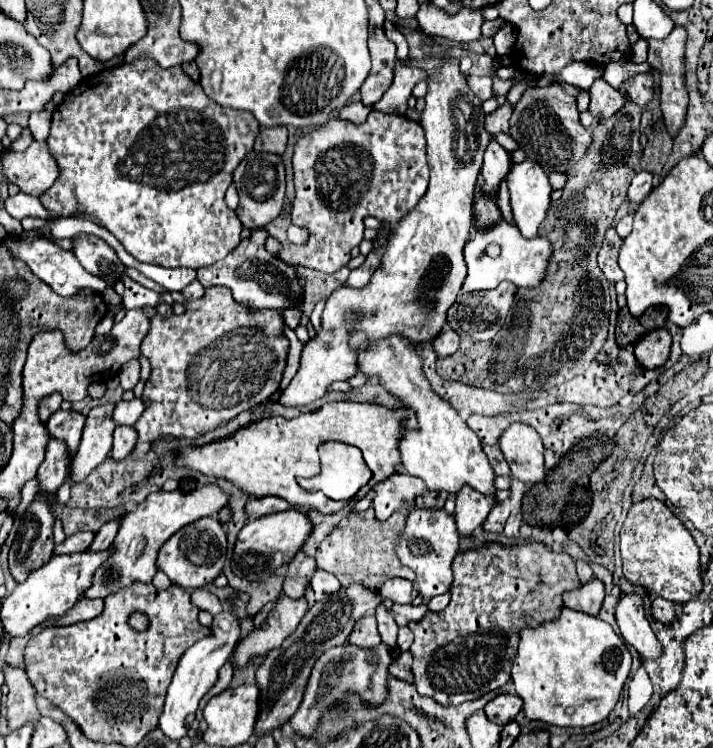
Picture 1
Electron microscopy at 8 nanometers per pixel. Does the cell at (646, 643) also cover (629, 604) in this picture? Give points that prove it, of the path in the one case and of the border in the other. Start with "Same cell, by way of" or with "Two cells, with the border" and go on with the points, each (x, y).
Same cell, by way of (647, 642)

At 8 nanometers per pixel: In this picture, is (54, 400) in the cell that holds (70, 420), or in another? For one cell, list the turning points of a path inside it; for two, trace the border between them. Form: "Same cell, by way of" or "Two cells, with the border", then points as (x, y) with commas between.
Two cells, with the border (46, 424), (48, 422), (48, 419), (54, 413), (56, 413), (58, 409), (61, 408)

